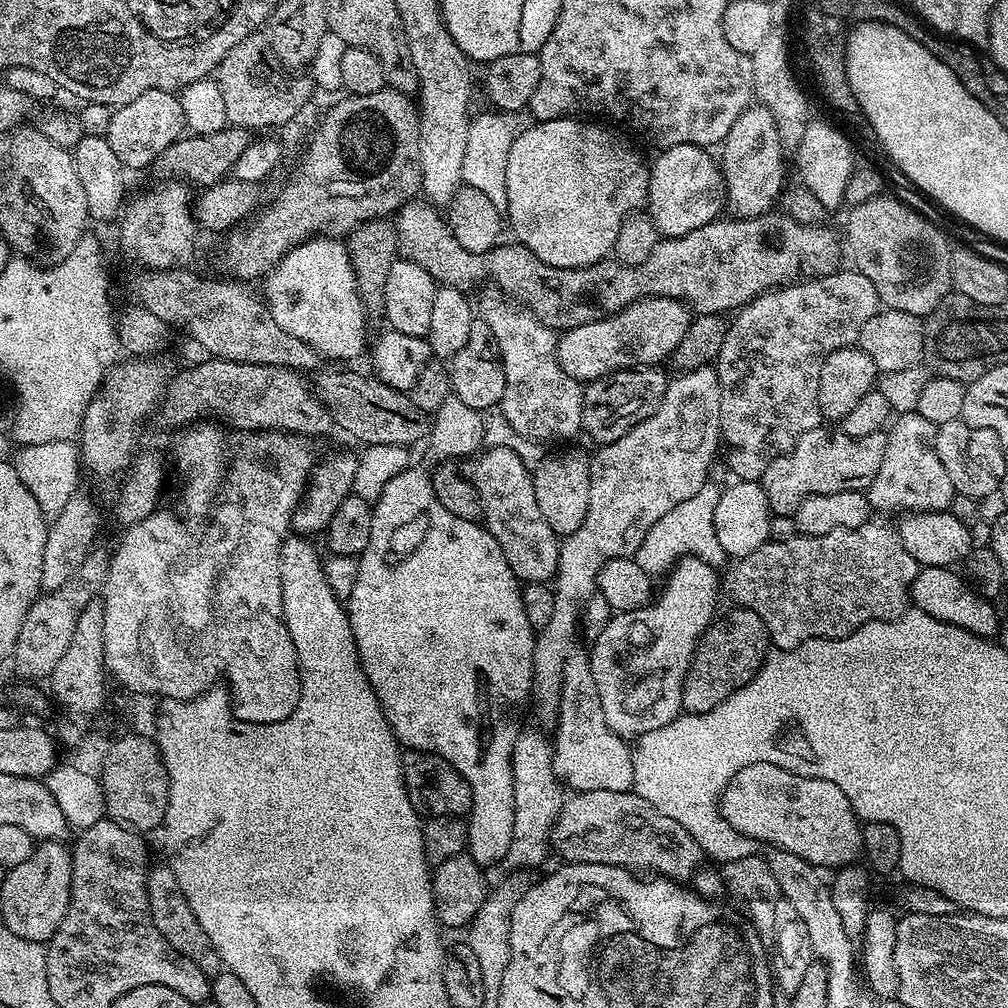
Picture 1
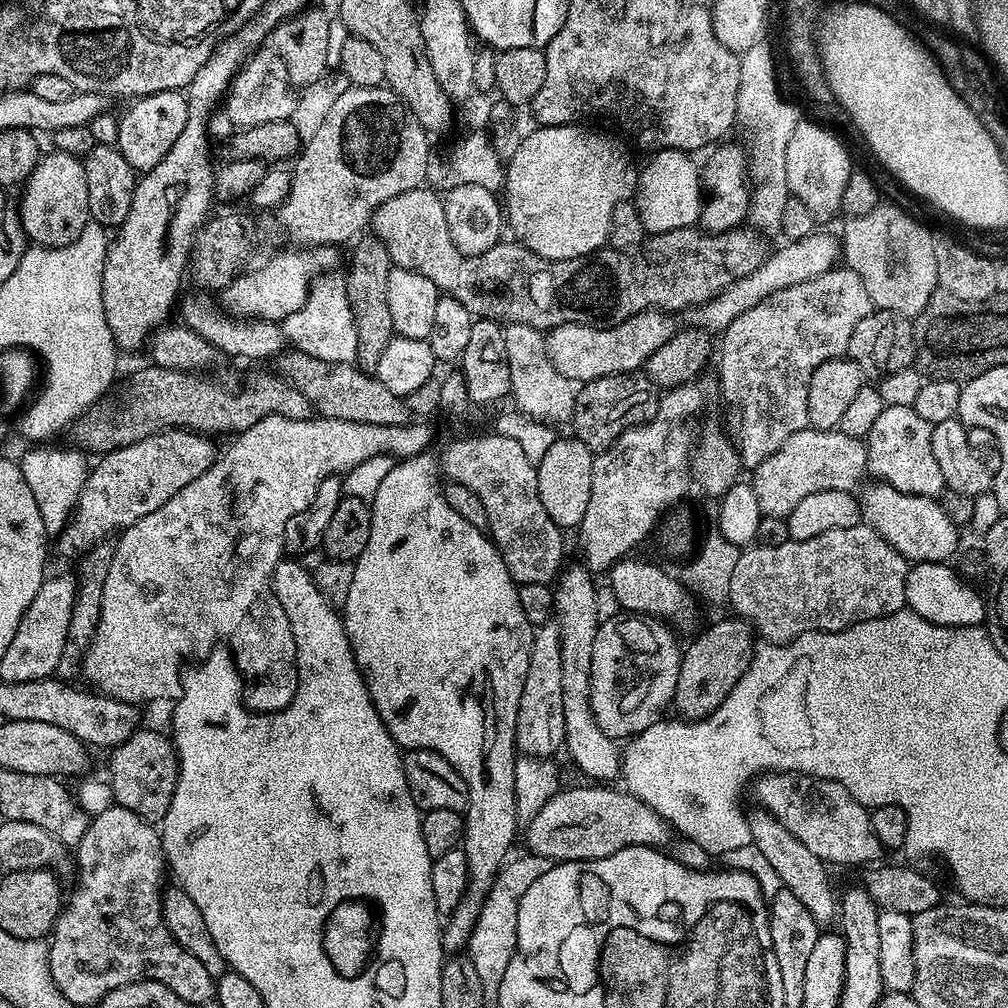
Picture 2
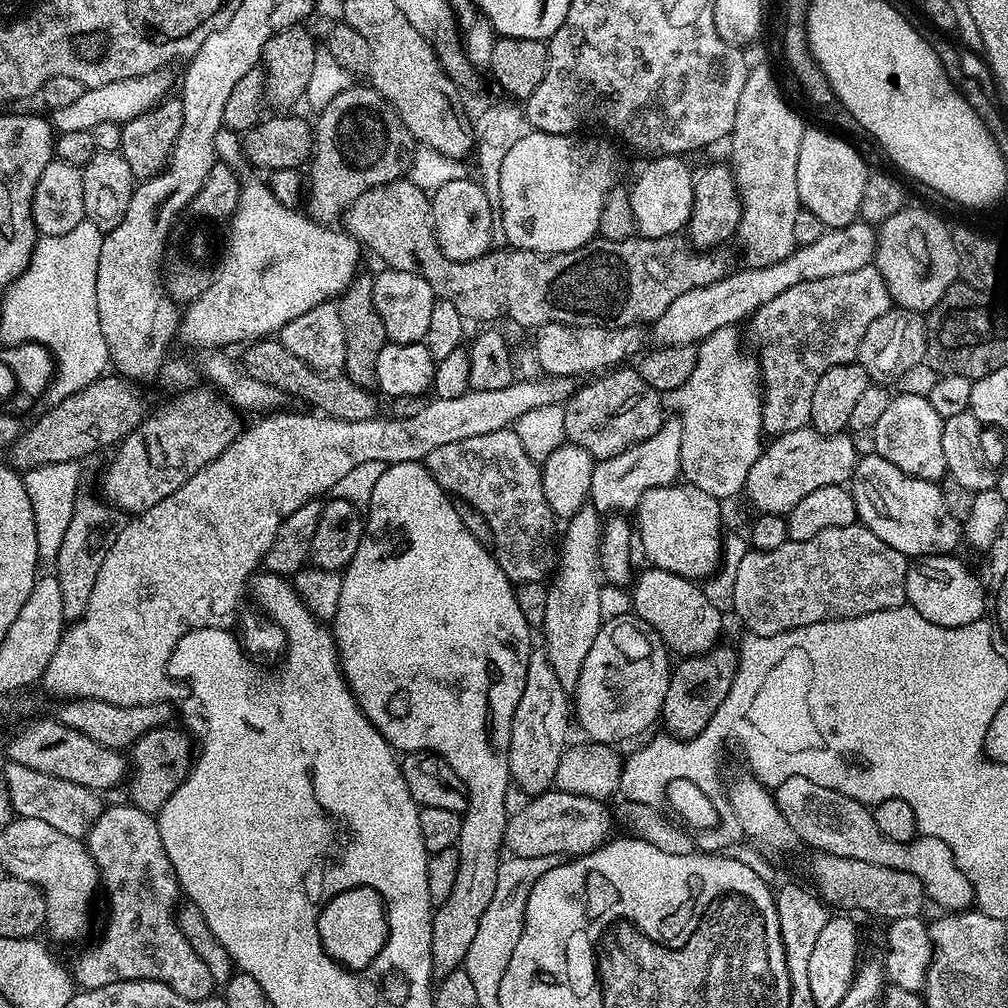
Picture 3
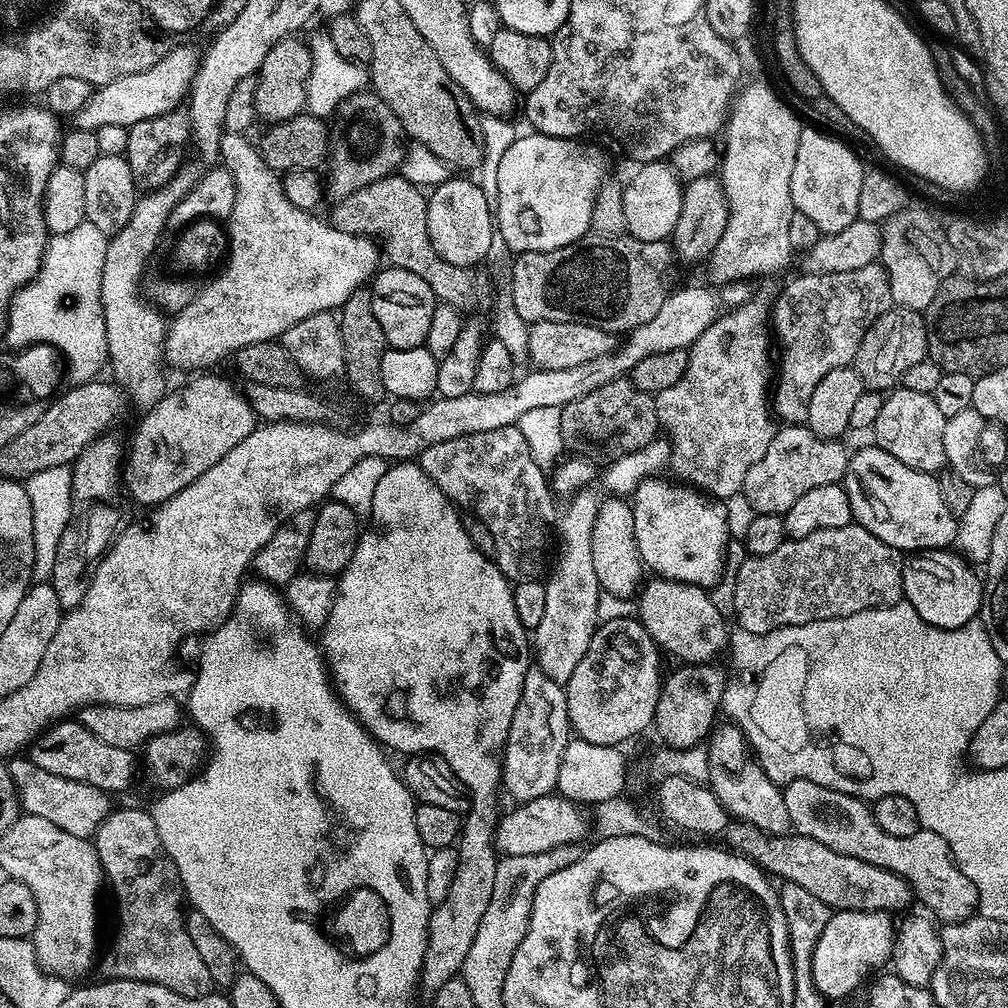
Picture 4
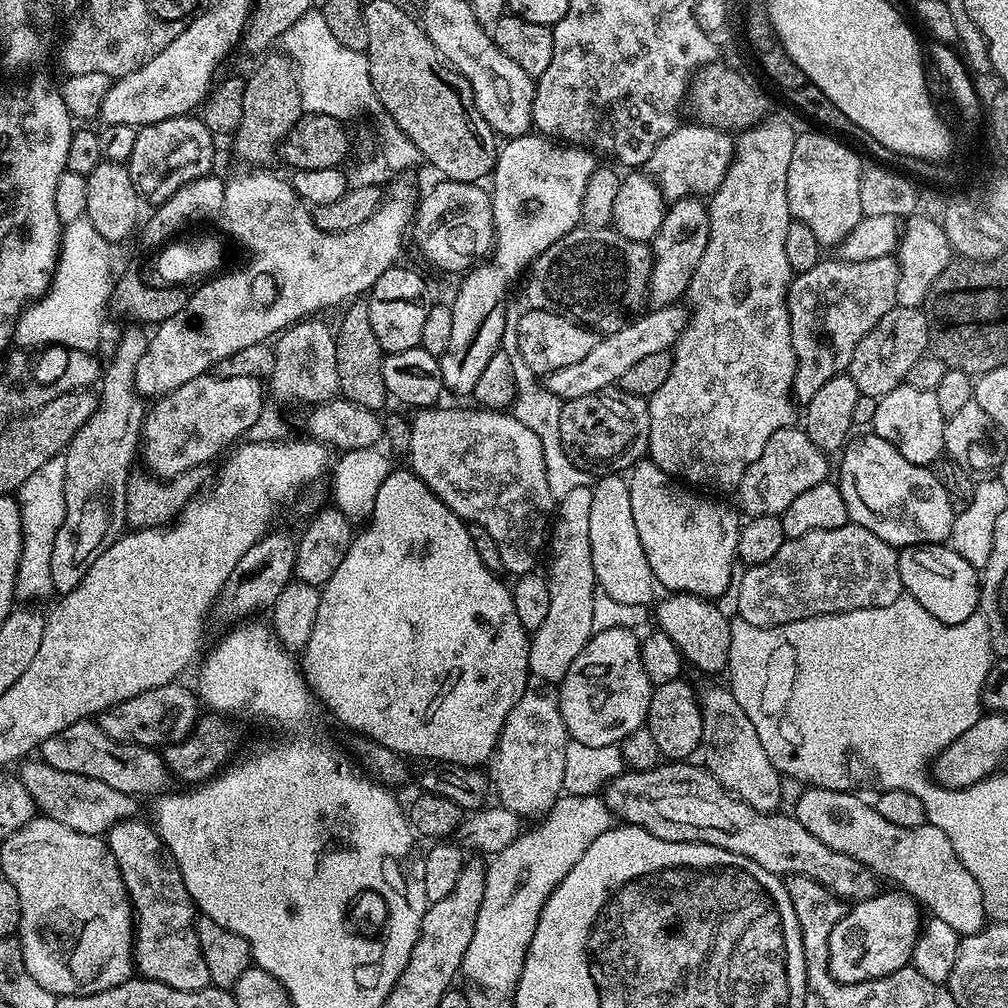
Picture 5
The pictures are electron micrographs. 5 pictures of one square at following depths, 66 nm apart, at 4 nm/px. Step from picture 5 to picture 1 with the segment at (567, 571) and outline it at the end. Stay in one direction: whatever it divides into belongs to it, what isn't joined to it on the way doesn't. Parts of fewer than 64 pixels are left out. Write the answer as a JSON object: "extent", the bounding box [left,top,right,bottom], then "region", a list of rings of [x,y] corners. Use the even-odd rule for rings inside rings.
{"extent":[552,650,632,793],"region":[[[574,650],[566,658],[566,670],[562,670],[562,694],[560,708],[556,711],[556,726],[552,744],[552,761],[557,781],[573,793],[590,790],[618,790],[627,792],[632,786],[632,748],[625,737],[619,736],[606,722],[602,714],[602,702],[598,698],[598,686],[594,686],[592,658],[587,651]]]}

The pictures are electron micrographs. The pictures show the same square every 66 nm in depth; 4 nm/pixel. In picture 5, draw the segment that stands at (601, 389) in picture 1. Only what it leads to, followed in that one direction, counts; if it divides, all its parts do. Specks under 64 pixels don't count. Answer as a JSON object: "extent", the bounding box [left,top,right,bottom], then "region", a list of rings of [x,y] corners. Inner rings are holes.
{"extent":[558,386,650,474],"region":[[[619,386],[582,398],[563,401],[558,423],[560,444],[574,466],[589,474],[624,474],[645,459],[650,438],[650,414],[645,397],[625,392]]]}

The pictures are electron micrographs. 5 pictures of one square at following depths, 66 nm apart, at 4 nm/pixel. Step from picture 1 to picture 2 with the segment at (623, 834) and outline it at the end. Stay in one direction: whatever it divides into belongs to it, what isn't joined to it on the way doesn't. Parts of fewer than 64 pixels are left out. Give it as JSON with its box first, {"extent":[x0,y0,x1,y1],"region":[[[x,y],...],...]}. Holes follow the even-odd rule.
{"extent":[526,786,670,863],"region":[[[588,786],[556,791],[527,821],[526,840],[533,855],[564,863],[566,861],[597,860],[618,850],[644,845],[662,848],[670,838],[670,826],[650,806],[634,798],[626,790],[615,792],[612,786]]]}

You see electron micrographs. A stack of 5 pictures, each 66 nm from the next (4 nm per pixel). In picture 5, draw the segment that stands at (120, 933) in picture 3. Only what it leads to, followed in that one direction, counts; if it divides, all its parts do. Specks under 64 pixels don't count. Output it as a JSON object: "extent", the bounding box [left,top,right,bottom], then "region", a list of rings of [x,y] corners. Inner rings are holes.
{"extent":[106,818,212,990],"region":[[[140,818],[121,820],[108,829],[106,843],[114,862],[120,871],[122,882],[132,902],[134,917],[134,939],[132,942],[132,959],[137,973],[145,980],[157,980],[174,990],[202,990],[212,984],[210,970],[206,970],[206,958],[202,958],[202,950],[196,937],[196,921],[198,909],[192,903],[192,896],[186,890],[186,882],[178,870],[175,860],[168,853],[160,833],[151,823],[143,824]]]}

